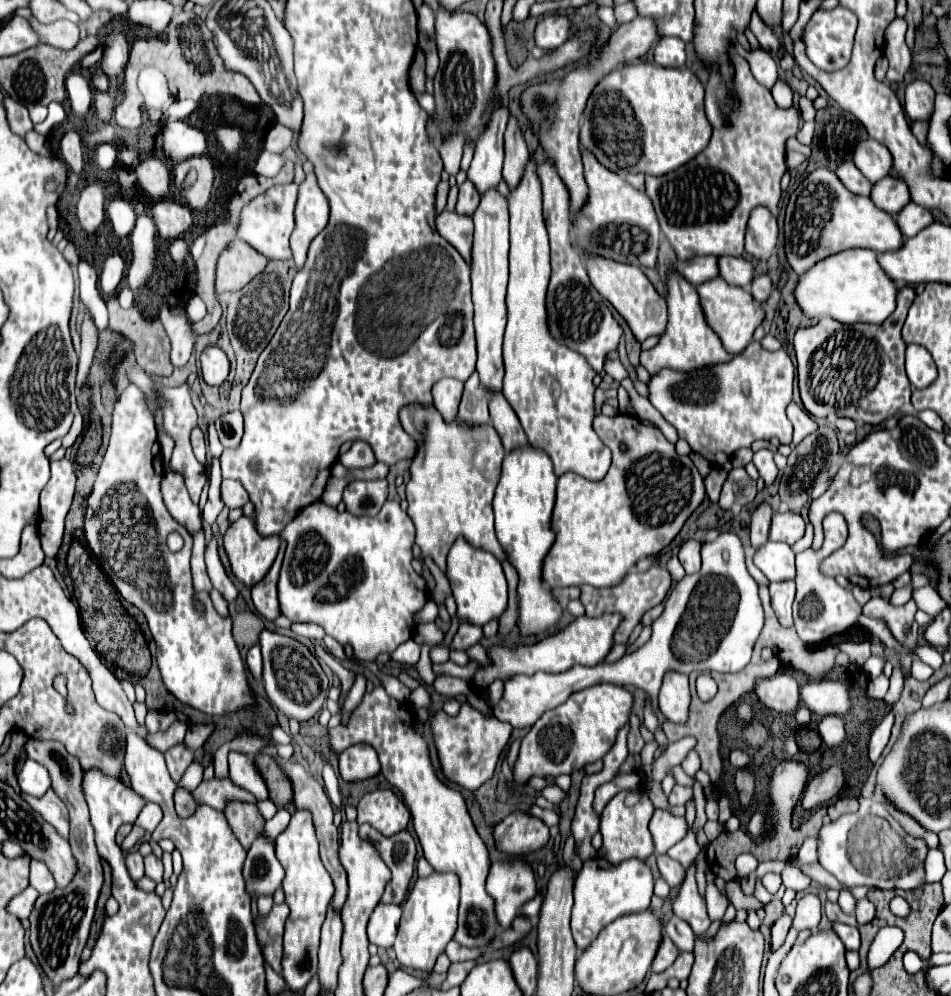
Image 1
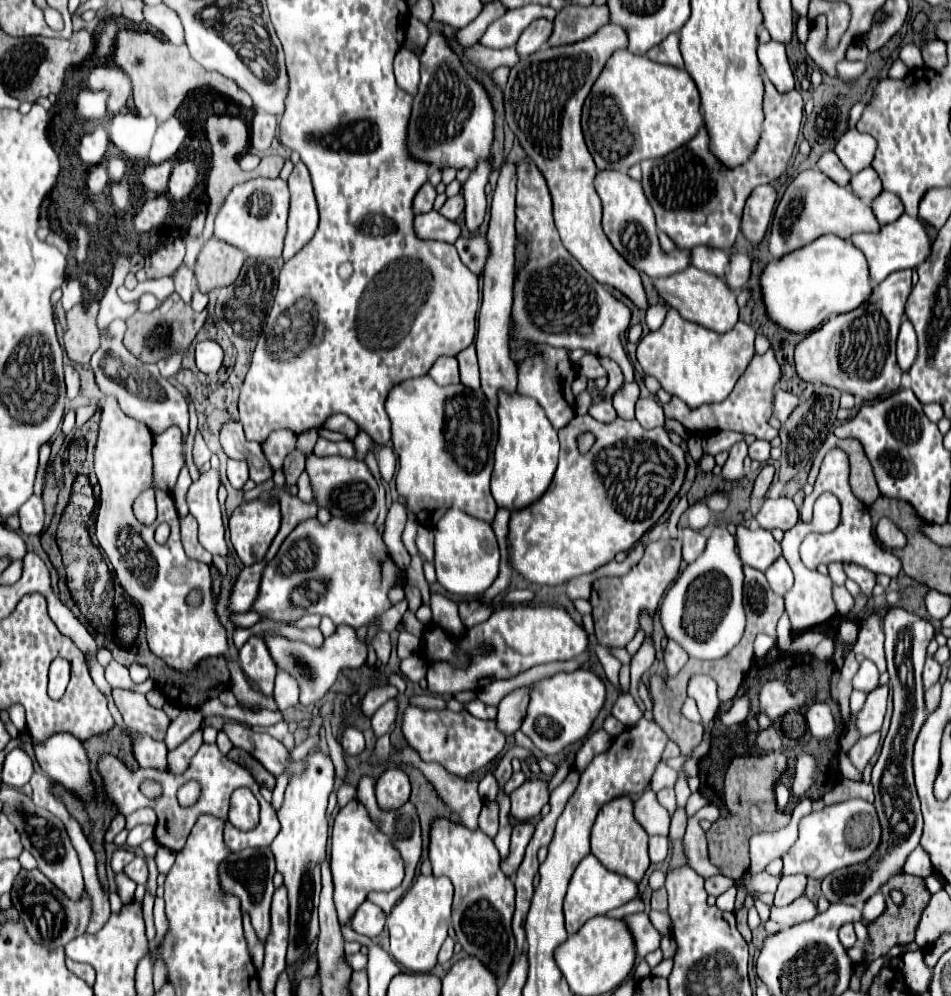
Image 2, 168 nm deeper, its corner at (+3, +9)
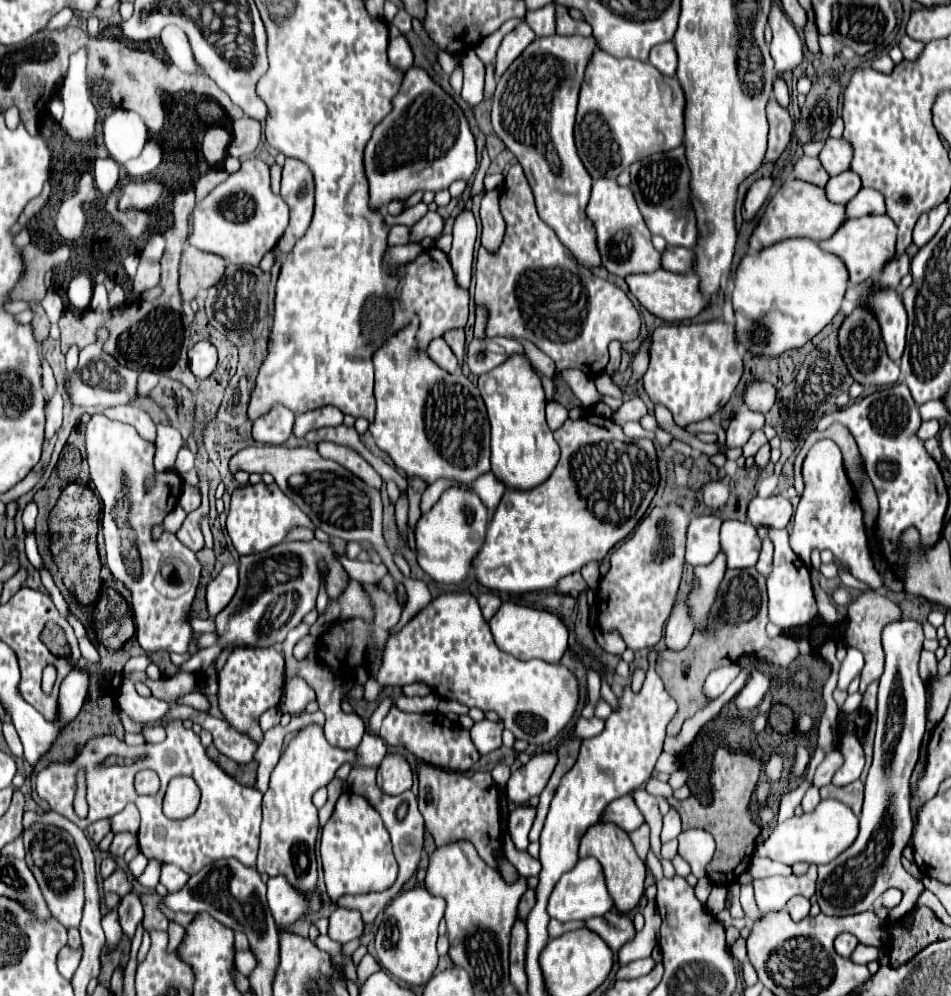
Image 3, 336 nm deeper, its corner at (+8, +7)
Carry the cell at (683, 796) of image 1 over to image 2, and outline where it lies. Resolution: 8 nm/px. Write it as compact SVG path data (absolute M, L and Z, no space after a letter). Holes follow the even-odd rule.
M663 789L657 793L657 801L669 811L669 815L675 813L675 791L673 789Z

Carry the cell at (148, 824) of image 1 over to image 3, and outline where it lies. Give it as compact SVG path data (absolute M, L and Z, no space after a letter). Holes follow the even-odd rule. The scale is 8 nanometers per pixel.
M126 805L124 811L120 811L118 815L112 817L112 831L114 833L122 833L122 831L130 831L130 833L138 833L140 829L140 813L136 809L136 805Z

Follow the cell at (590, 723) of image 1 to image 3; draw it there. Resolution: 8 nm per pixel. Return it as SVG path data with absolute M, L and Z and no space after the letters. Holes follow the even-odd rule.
M446 593L436 597L408 625L404 625L402 631L388 639L378 669L378 683L382 687L402 687L416 681L426 683L438 697L454 699L468 707L480 707L482 711L496 711L500 719L504 719L506 729L510 729L516 735L516 739L522 739L530 745L544 745L550 743L556 735L560 735L572 721L580 699L578 677L568 667L560 663L552 665L540 659L520 661L502 653L492 639L490 627L480 613L476 597L468 593Z

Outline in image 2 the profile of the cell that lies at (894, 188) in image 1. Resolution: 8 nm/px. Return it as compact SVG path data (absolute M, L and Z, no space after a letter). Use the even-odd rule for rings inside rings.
M867 167L861 173L853 175L851 181L849 181L849 187L863 201L871 201L881 193L881 181L879 181L877 173L871 167Z

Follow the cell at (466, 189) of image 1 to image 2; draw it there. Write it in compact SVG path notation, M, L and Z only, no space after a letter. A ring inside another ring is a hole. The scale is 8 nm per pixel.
M455 195L455 197L451 197L449 201L445 201L445 205L439 209L439 213L441 213L445 219L455 221L455 219L463 213L463 207L465 207L463 195Z

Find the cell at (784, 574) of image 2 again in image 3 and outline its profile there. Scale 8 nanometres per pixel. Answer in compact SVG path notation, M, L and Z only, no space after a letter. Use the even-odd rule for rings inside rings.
M768 537L764 539L764 545L762 545L762 553L760 553L760 559L756 563L756 571L764 577L768 577L772 573L772 543L768 541Z

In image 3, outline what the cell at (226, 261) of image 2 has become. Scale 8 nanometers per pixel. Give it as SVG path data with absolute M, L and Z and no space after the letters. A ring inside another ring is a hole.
M188 245L180 263L180 293L184 301L192 301L198 291L214 287L226 271L226 261L218 255Z

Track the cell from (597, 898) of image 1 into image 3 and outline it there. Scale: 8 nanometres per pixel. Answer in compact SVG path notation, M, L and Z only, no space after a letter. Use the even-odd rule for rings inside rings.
M588 857L588 859L580 859L572 871L568 871L560 877L560 881L556 883L556 887L550 895L550 901L548 901L548 915L552 919L558 919L560 923L586 921L590 917L598 917L598 915L608 913L612 907L614 907L612 895L606 889L602 865L594 857Z

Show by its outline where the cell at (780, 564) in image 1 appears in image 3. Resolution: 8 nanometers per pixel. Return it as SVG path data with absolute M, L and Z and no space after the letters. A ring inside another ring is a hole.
M724 521L720 541L728 557L728 569L746 569L756 565L762 549L762 539L758 537L756 527L752 527L748 521Z

